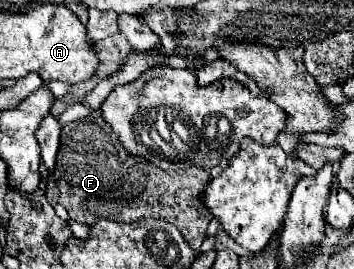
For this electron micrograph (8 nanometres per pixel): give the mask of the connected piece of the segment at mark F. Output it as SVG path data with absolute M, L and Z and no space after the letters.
M91 112L87 118L71 122L61 130L61 146L59 146L55 168L53 168L53 180L59 188L59 204L65 206L65 210L69 212L69 218L81 224L87 224L87 226L91 226L97 218L111 218L117 222L133 222L141 218L161 218L161 220L169 220L171 224L175 224L177 230L185 236L185 242L193 250L197 250L201 242L205 240L207 224L213 218L210 210L199 200L205 184L209 184L211 180L207 170L187 168L179 172L175 170L163 172L155 164L149 164L143 158L131 156L119 144L117 134L113 134L109 124L105 124L105 120L101 118L101 112Z

